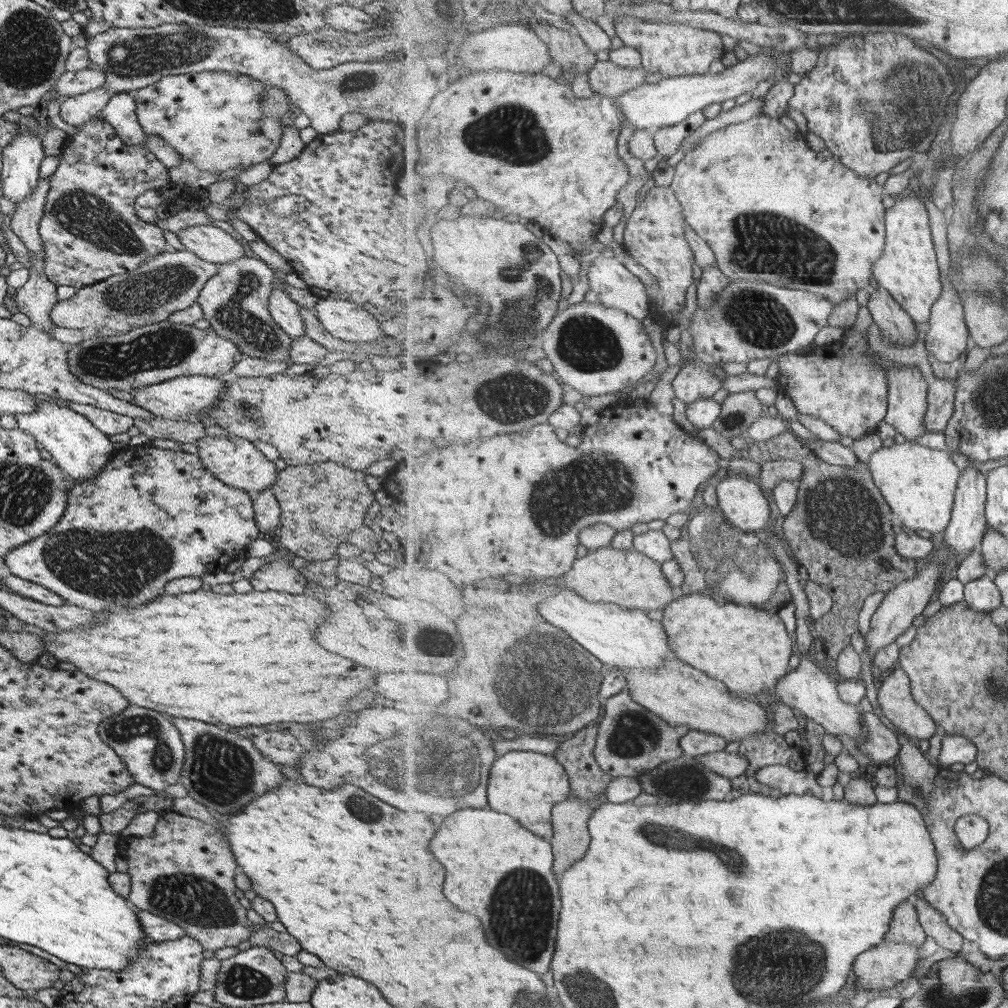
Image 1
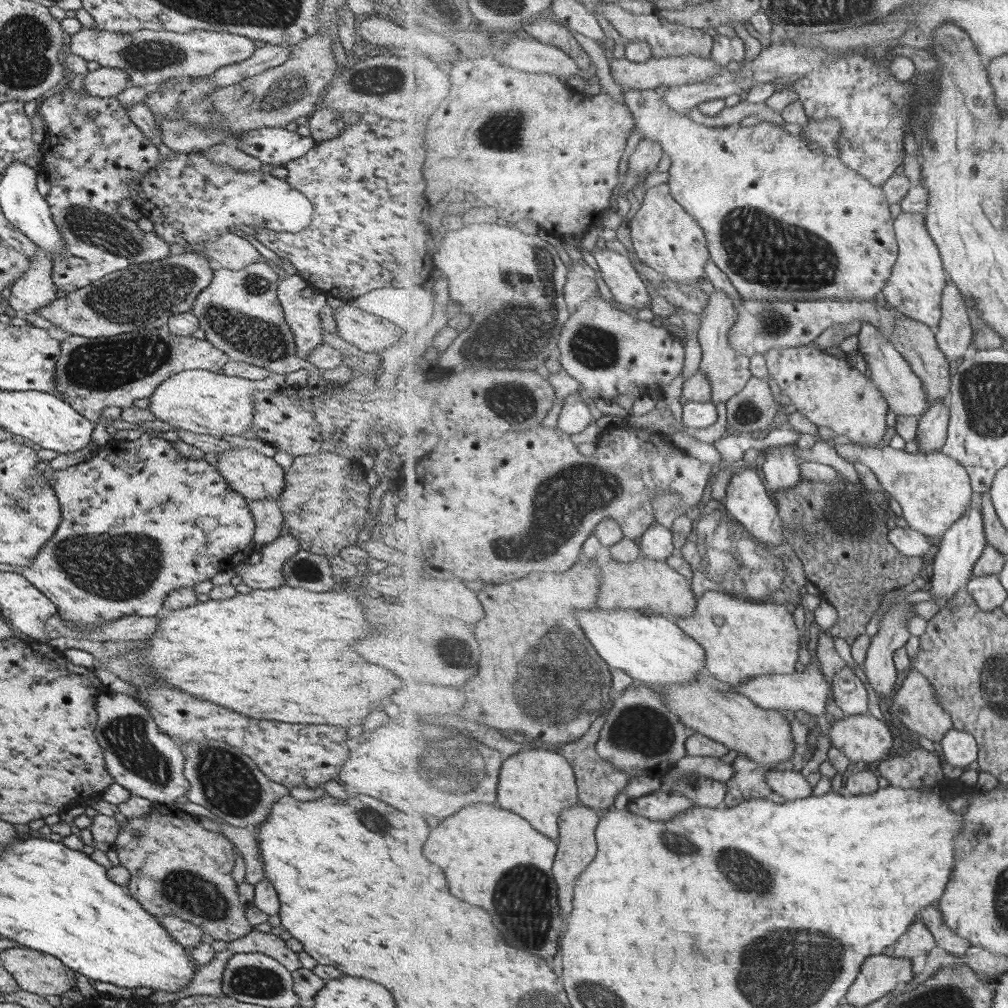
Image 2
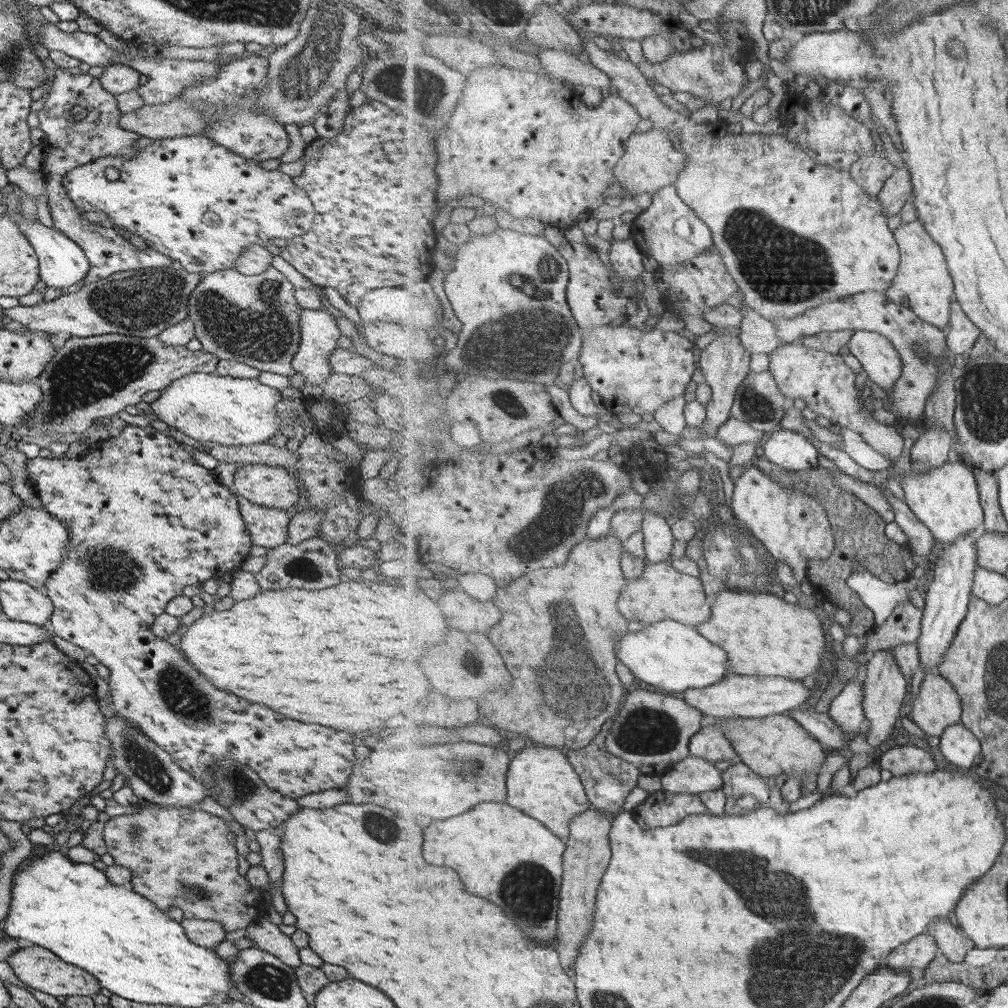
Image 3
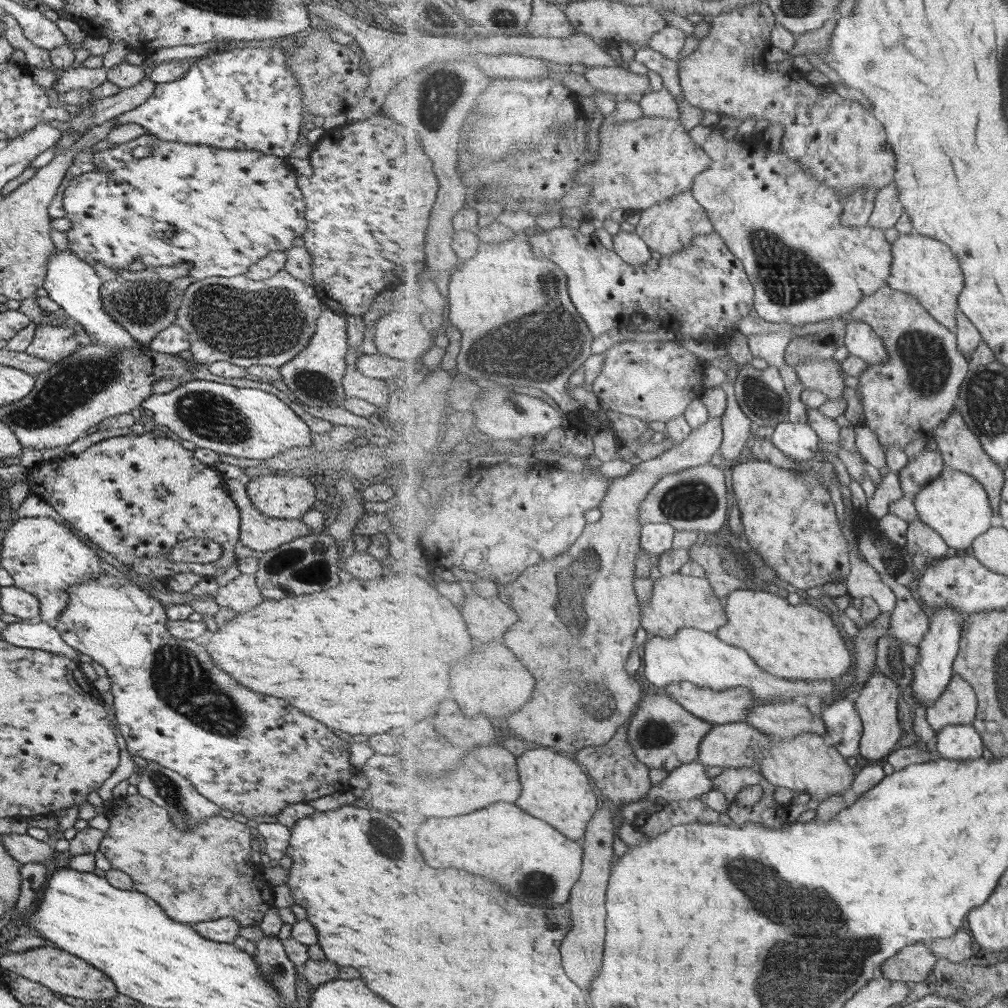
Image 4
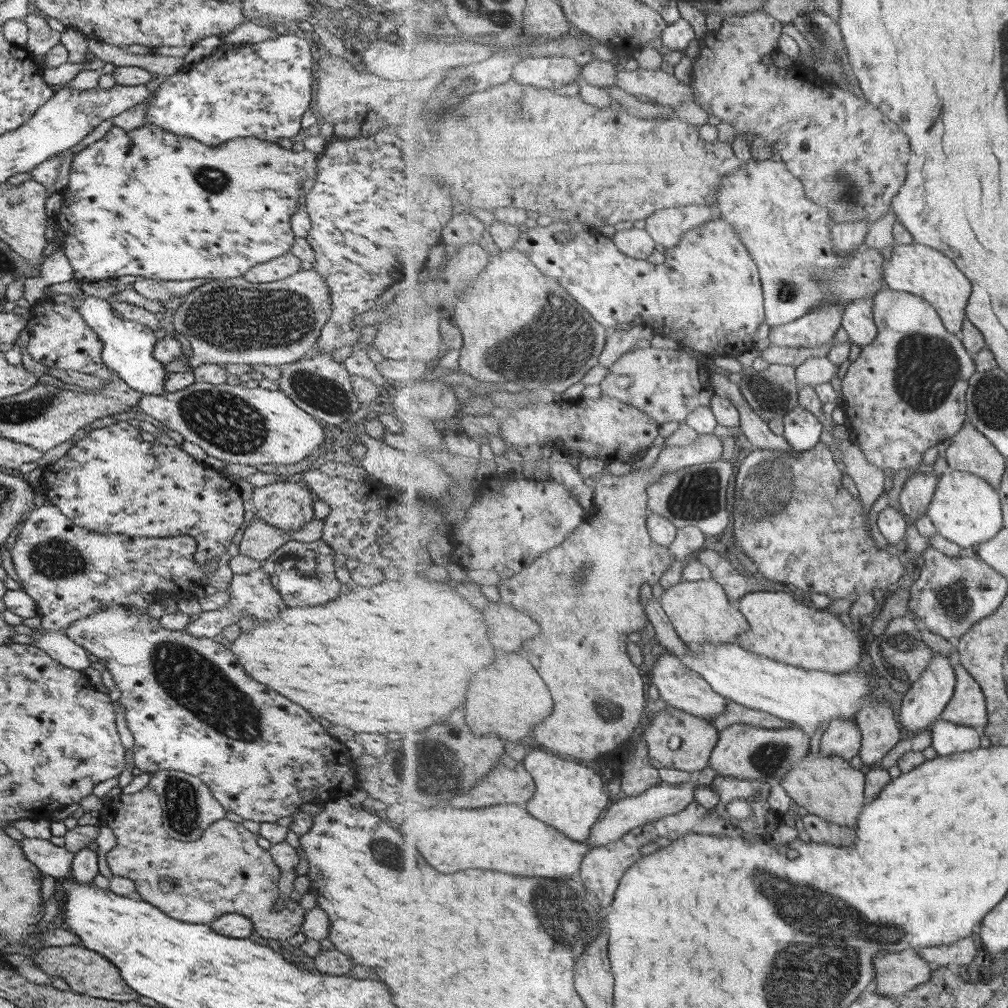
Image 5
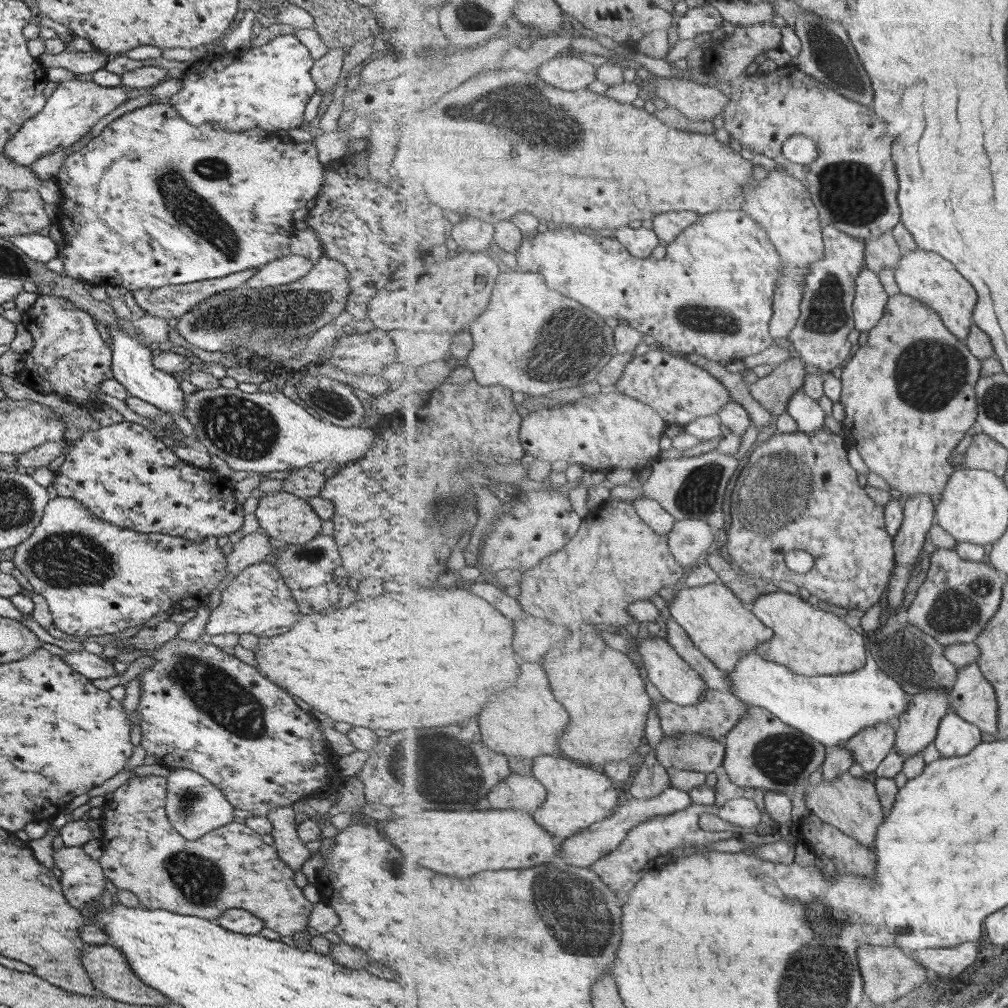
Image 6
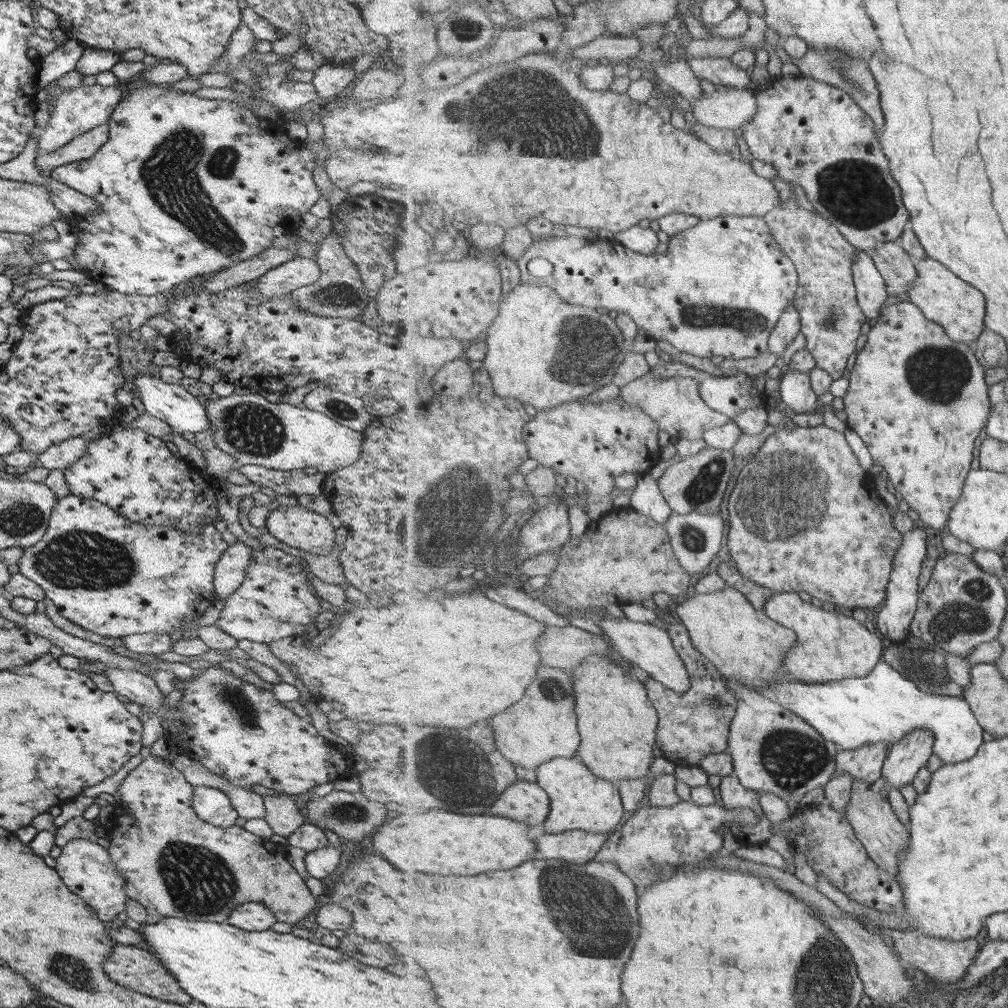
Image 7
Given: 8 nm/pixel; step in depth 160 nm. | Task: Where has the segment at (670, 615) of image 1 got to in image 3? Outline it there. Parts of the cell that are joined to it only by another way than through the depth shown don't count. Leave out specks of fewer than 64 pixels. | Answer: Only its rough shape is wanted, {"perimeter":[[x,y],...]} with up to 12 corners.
{"perimeter":[[719,591],[702,635],[740,675],[817,676],[817,612]]}

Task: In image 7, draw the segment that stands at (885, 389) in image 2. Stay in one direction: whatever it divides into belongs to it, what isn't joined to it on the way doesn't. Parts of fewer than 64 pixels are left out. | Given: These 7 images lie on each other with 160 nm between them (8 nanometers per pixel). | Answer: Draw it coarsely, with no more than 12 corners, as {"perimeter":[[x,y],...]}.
{"perimeter":[[859,250],[853,264],[861,308],[877,320],[888,286],[873,258]]}

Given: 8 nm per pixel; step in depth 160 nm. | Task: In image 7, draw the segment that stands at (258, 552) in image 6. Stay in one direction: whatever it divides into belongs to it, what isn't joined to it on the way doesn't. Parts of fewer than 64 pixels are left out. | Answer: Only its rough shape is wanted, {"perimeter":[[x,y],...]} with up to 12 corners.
{"perimeter":[[234,542],[216,560],[215,599],[227,599],[245,576],[252,549]]}

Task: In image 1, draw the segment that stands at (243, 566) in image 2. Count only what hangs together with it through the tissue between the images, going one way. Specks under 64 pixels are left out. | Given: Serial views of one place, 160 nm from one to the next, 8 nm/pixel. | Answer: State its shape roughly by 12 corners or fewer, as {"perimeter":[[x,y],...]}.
{"perimeter":[[287,559],[248,578],[253,591],[301,594],[311,585]]}

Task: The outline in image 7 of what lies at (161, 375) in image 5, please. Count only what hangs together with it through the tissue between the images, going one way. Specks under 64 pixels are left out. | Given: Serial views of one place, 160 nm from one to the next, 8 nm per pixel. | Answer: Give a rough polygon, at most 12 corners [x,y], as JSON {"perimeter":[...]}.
{"perimeter":[[156,375],[133,384],[149,414],[174,433],[207,430],[203,406],[186,387]]}

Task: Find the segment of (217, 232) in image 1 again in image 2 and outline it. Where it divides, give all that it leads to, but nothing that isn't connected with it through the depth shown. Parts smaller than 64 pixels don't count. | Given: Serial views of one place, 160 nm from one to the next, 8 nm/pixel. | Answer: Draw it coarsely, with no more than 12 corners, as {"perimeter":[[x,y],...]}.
{"perimeter":[[231,232],[204,242],[215,267],[233,271],[262,260]]}

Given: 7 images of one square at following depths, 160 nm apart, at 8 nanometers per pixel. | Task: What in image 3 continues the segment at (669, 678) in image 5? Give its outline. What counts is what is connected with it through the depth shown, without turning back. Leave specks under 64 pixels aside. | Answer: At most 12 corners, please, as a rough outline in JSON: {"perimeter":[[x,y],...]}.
{"perimeter":[[730,674],[684,699],[708,718],[765,718],[811,696],[799,679]]}

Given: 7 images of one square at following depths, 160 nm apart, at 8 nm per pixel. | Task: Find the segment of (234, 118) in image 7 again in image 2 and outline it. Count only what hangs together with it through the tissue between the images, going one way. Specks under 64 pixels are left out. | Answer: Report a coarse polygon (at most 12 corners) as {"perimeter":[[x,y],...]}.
{"perimeter":[[161,156],[131,198],[163,242],[204,256],[241,226],[301,233],[285,179]]}

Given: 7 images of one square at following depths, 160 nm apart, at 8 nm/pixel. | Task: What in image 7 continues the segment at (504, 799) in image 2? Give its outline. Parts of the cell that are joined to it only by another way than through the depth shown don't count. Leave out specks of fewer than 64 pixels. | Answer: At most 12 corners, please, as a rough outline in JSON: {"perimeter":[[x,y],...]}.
{"perimeter":[[580,758],[535,771],[552,802],[545,832],[614,832],[617,783]]}

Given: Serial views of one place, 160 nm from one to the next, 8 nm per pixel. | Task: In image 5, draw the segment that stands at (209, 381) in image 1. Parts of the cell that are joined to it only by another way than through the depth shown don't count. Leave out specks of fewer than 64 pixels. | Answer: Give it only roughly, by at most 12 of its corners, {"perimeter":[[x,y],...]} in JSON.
{"perimeter":[[195,382],[136,403],[223,463],[324,442],[285,393]]}

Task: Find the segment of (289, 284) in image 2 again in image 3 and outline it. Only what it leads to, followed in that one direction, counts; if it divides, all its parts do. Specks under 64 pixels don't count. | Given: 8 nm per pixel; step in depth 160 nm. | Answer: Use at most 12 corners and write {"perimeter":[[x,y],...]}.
{"perimeter":[[302,309],[291,357],[304,384],[322,388],[339,329],[328,312]]}

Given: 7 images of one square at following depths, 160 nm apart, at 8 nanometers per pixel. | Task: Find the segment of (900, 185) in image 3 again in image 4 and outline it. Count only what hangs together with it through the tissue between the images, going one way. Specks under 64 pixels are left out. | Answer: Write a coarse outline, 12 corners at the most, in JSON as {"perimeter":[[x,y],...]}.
{"perimeter":[[895,180],[878,192],[870,226],[893,228],[907,210]]}

